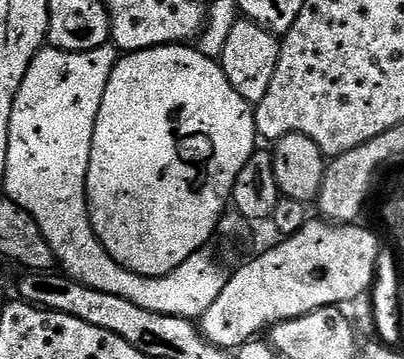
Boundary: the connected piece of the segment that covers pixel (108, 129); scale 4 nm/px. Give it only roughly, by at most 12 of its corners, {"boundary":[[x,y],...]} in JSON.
{"boundary":[[185,44],[122,55],[85,198],[127,270],[218,235],[254,109]]}

